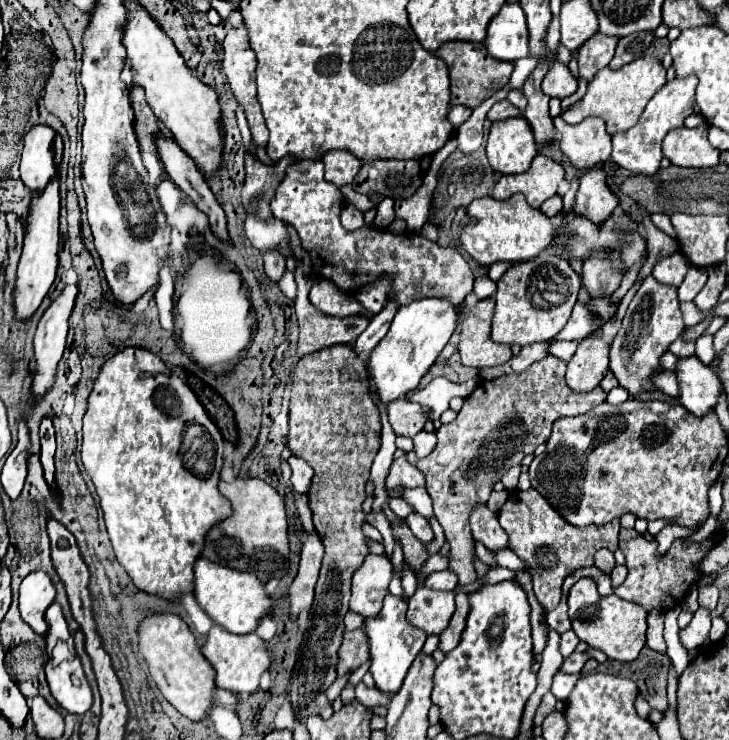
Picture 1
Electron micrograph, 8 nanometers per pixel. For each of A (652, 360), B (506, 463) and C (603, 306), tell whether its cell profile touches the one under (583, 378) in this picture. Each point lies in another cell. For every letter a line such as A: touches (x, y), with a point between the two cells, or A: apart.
A: touches (608, 363)
B: touches (571, 388)
C: touches (587, 337)

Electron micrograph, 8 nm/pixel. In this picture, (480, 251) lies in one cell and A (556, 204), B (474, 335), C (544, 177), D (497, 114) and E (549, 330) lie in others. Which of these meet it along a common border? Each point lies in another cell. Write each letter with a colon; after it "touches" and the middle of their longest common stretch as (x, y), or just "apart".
A: touches (544, 213)
B: apart
C: touches (514, 195)
D: apart
E: touches (531, 258)

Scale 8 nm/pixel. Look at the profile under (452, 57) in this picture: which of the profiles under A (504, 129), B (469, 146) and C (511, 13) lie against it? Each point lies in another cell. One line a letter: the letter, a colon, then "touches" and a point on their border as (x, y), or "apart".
A: apart
B: touches (481, 104)
C: touches (493, 56)

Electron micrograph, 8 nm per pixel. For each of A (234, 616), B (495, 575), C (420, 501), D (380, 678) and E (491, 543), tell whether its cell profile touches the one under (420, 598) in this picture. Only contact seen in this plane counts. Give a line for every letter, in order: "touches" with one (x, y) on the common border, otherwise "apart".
A: apart
B: apart
C: apart
D: touches (411, 624)
E: apart

